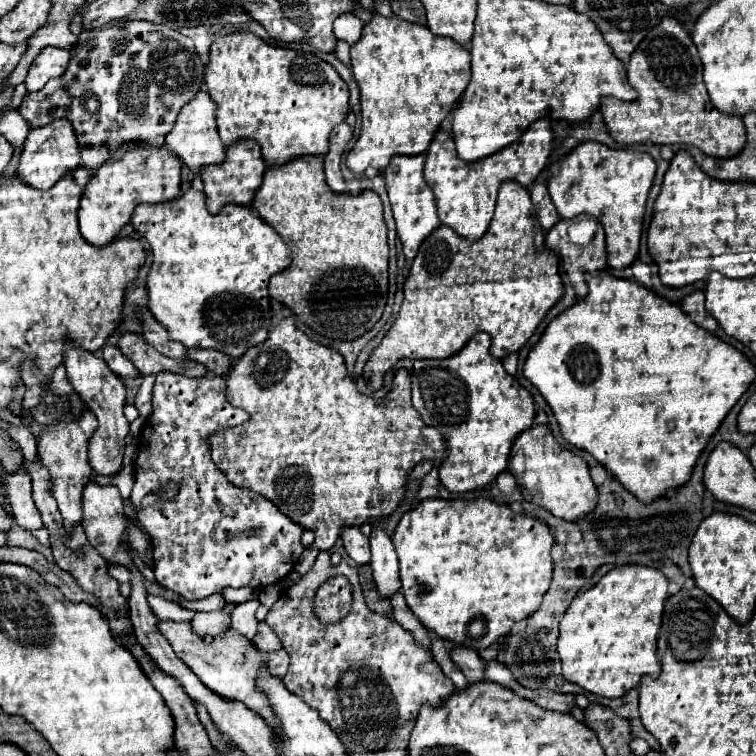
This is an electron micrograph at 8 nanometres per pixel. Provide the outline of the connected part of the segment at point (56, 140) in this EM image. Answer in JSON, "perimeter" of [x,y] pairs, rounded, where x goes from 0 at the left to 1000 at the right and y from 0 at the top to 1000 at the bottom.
{"perimeter":[[[85,159],[69,161],[69,167],[58,167],[53,172],[40,172],[29,206],[21,222],[21,233],[50,251],[69,249],[82,233],[101,225],[106,220],[106,196],[101,193],[101,177],[95,177],[95,167],[90,167]]]}

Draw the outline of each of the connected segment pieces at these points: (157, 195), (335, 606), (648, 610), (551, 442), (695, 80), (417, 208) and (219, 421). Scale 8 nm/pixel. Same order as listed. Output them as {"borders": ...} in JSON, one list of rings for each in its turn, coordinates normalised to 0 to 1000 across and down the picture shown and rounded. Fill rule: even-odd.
{"borders":[[[[161,193],[127,230],[119,235],[103,278],[106,307],[114,320],[122,325],[143,325],[159,312],[159,304],[172,294],[172,286],[183,270],[212,270],[225,267],[238,259],[238,222],[241,214],[222,198],[201,198],[198,193]]],[[[455,762],[437,765],[429,775],[423,775],[415,791],[418,815],[426,823],[447,823],[450,817],[455,817],[455,812],[460,812],[463,794],[466,783],[460,767]]],[[[823,749],[815,754],[807,754],[783,780],[767,783],[757,802],[749,807],[743,823],[741,823],[741,844],[738,844],[738,868],[743,876],[743,894],[772,910],[775,915],[799,921],[799,923],[820,923],[836,910],[847,905],[847,897],[852,892],[868,897],[873,892],[873,876],[868,870],[868,847],[870,833],[876,825],[876,810],[878,810],[878,794],[884,791],[884,765],[857,749]]],[[[706,561],[696,571],[690,571],[677,590],[676,602],[683,602],[687,597],[692,598],[696,608],[690,649],[688,649],[694,663],[704,664],[725,675],[735,685],[743,685],[751,690],[770,688],[788,672],[791,651],[778,627],[778,614],[759,598],[743,593],[730,577],[725,563]]],[[[878,24],[868,37],[857,42],[852,56],[841,63],[841,71],[836,71],[831,85],[831,108],[844,119],[841,135],[825,135],[817,130],[799,130],[794,148],[799,153],[802,169],[807,180],[820,190],[915,190],[926,196],[934,206],[942,209],[968,209],[979,204],[987,193],[987,169],[981,156],[963,153],[952,146],[947,146],[939,135],[939,127],[934,122],[931,106],[929,106],[929,82],[923,74],[923,66],[913,50],[913,45],[892,26]]],[[[563,204],[524,206],[524,209],[519,209],[513,225],[508,225],[511,249],[513,249],[513,259],[516,259],[516,270],[519,270],[519,280],[521,280],[521,291],[524,291],[524,304],[532,317],[532,328],[534,328],[540,347],[548,344],[561,315],[569,312],[582,299],[574,257],[561,238],[561,214],[563,214]]],[[[275,492],[270,500],[246,500],[238,495],[209,495],[204,508],[204,542],[198,553],[190,558],[183,603],[177,611],[177,648],[175,667],[185,667],[193,653],[212,651],[222,638],[235,640],[235,653],[230,661],[214,661],[204,669],[185,672],[183,690],[198,706],[204,720],[204,759],[212,775],[243,788],[246,794],[267,794],[280,786],[294,786],[296,778],[352,778],[357,772],[370,770],[378,759],[384,759],[402,728],[397,709],[399,698],[386,693],[360,664],[349,656],[304,643],[296,624],[286,619],[278,608],[278,587],[275,579],[294,566],[310,566],[323,561],[331,550],[323,542],[310,540],[299,526],[299,503]]]]}

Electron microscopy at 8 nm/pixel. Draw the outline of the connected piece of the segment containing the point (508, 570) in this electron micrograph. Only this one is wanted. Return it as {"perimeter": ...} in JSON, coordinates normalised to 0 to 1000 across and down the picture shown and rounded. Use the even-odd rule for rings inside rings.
{"perimeter":[[[566,659],[561,664],[556,664],[550,672],[540,675],[532,688],[526,690],[524,696],[524,704],[519,709],[519,717],[521,717],[521,725],[524,725],[524,733],[526,733],[526,741],[529,741],[529,765],[532,765],[532,783],[534,783],[534,791],[537,791],[537,799],[540,804],[550,812],[550,817],[558,823],[558,828],[563,833],[569,833],[574,841],[585,844],[585,847],[593,847],[593,849],[601,849],[601,852],[608,852],[614,857],[624,857],[624,860],[638,860],[638,857],[646,857],[651,854],[653,849],[659,849],[661,844],[672,841],[680,823],[685,820],[693,820],[698,817],[701,812],[706,812],[720,791],[720,786],[725,783],[725,775],[730,770],[730,754],[733,754],[733,746],[730,746],[730,738],[728,738],[728,728],[730,728],[730,720],[733,720],[733,709],[725,698],[725,693],[709,688],[709,685],[698,685],[693,680],[680,680],[675,675],[672,667],[659,667],[648,659],[635,659],[635,661],[582,661],[582,659]]]}

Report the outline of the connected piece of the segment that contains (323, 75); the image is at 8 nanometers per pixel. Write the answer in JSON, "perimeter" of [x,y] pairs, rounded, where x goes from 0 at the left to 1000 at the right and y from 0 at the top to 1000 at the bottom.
{"perimeter":[[[302,45],[278,63],[278,82],[270,111],[286,138],[288,175],[296,193],[320,185],[339,185],[349,212],[370,220],[386,209],[413,204],[429,206],[437,193],[437,175],[458,159],[460,114],[418,71],[384,63],[365,63],[336,45]]]}

